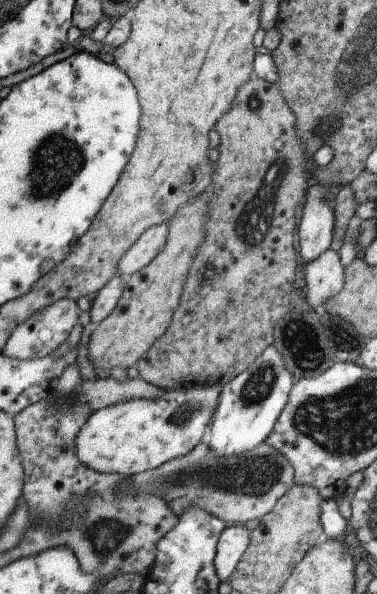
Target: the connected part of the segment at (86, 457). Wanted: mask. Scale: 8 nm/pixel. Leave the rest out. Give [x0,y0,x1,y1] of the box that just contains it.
[77,382,223,477]

